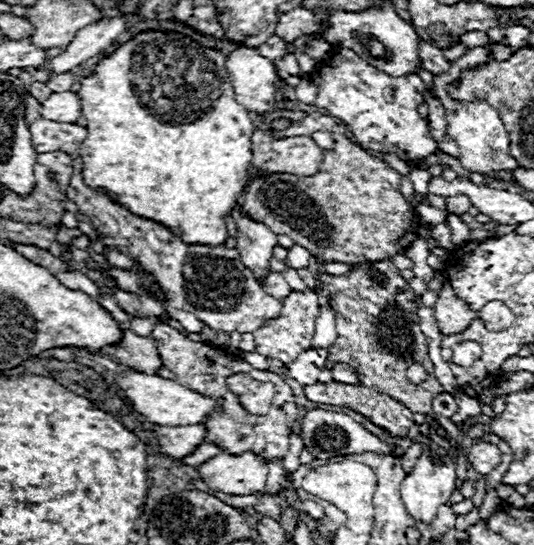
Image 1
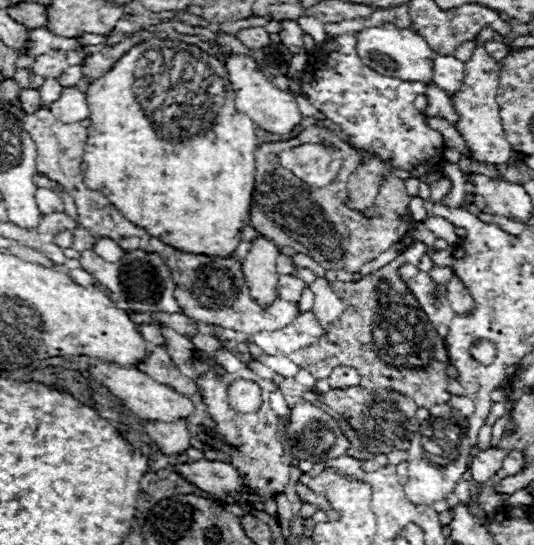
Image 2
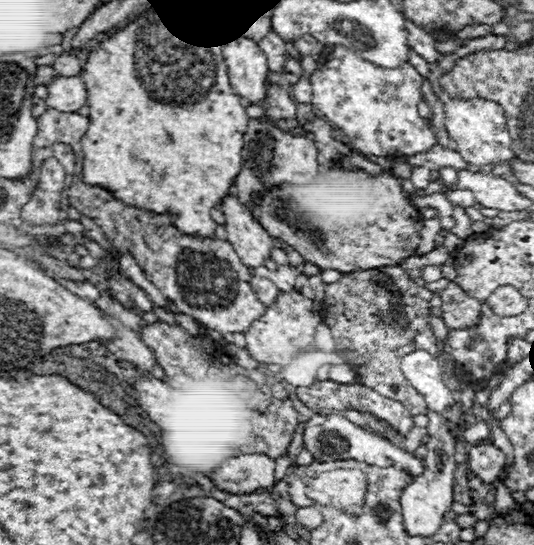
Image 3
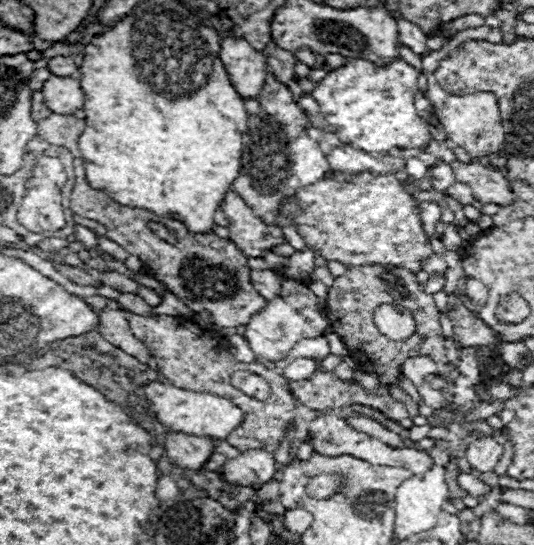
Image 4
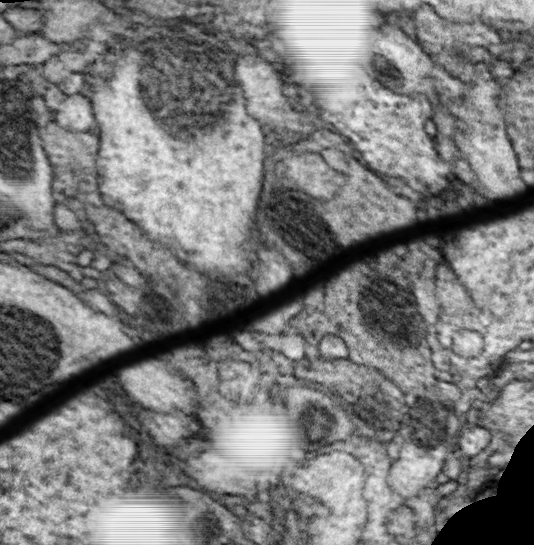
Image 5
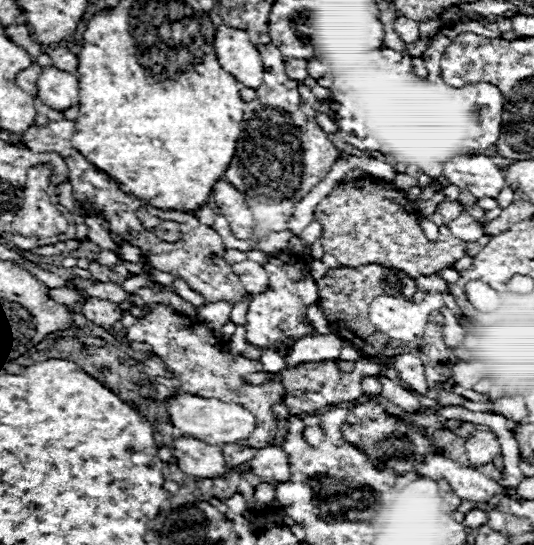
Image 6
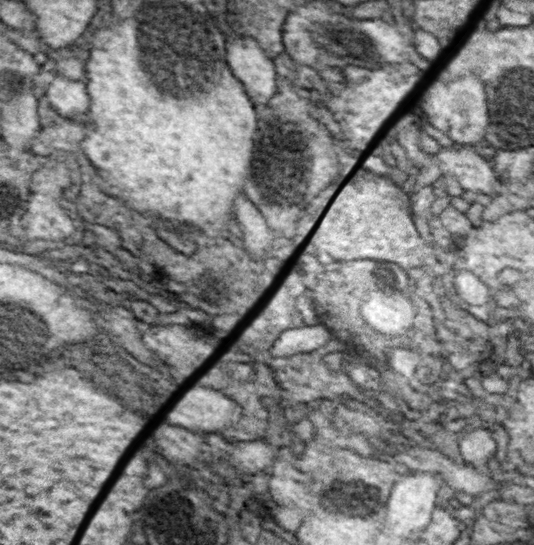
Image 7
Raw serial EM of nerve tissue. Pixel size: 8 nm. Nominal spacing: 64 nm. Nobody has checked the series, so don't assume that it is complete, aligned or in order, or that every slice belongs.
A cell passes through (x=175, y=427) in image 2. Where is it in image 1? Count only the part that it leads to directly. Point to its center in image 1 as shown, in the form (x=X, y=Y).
(x=176, y=441)

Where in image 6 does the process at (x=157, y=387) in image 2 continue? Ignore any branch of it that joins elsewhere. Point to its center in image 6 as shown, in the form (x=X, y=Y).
(x=214, y=421)

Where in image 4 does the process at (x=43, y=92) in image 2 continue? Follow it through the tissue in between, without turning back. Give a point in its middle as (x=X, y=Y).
(x=37, y=81)

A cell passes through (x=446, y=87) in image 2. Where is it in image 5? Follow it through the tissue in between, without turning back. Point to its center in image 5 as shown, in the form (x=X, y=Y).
(x=447, y=87)

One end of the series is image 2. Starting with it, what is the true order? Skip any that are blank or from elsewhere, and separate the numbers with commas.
2, 5, 1, 3, 4, 7, 6

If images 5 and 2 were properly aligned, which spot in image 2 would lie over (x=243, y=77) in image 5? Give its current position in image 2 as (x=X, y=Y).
(x=232, y=69)

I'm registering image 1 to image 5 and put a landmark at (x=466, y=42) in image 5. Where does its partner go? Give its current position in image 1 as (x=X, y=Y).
(x=465, y=28)

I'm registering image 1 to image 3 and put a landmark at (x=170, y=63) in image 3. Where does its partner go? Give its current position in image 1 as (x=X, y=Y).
(x=168, y=73)

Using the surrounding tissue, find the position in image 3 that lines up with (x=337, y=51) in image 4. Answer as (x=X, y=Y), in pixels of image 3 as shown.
(x=336, y=41)

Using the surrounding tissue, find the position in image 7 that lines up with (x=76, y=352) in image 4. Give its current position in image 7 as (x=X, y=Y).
(x=87, y=360)

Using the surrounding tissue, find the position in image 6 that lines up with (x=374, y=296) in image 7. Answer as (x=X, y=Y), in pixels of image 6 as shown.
(x=384, y=303)

